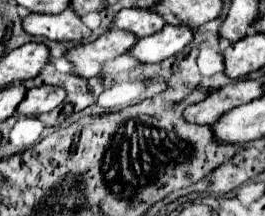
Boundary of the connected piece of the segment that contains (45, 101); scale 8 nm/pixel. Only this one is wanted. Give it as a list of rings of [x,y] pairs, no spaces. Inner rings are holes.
[[[30,89],[22,103],[16,107],[16,113],[26,115],[26,117],[36,117],[40,113],[48,113],[54,107],[58,107],[58,101],[62,101],[62,93],[58,89]]]

